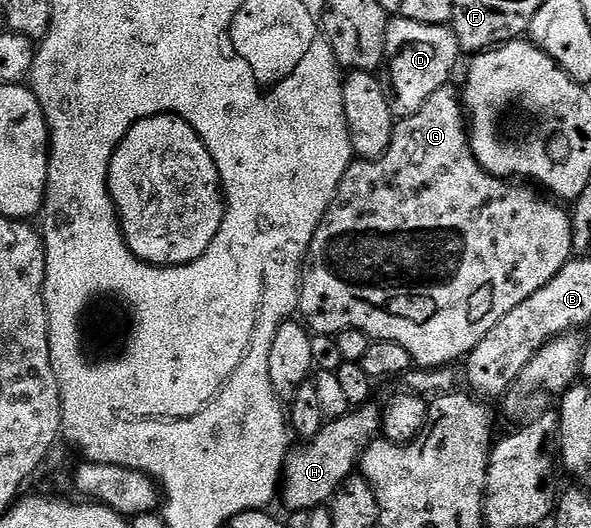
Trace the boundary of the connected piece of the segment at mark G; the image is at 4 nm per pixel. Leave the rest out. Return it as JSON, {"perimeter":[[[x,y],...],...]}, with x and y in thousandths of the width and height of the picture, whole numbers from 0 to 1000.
{"perimeter":[[[758,163],[726,178],[719,201],[695,220],[684,220],[673,229],[662,256],[658,277],[648,295],[635,303],[602,301],[585,322],[570,352],[570,367],[550,405],[543,413],[543,428],[536,428],[536,443],[530,443],[530,458],[519,475],[518,494],[509,509],[509,544],[506,549],[504,597],[511,612],[531,634],[572,636],[577,625],[611,625],[629,644],[657,644],[672,648],[672,655],[685,655],[692,663],[697,684],[711,699],[753,697],[768,691],[768,682],[782,684],[888,564],[909,557],[915,542],[936,534],[942,519],[968,491],[970,449],[966,445],[966,413],[961,396],[948,390],[937,377],[914,367],[904,354],[883,356],[883,347],[866,345],[858,337],[839,337],[822,326],[797,290],[797,259],[794,235],[787,225],[787,206],[775,172]]]}

